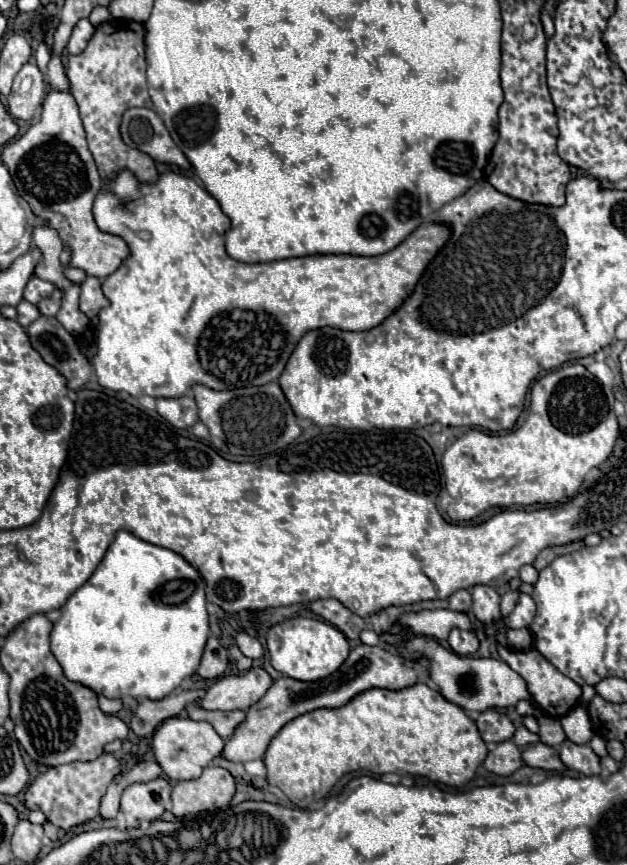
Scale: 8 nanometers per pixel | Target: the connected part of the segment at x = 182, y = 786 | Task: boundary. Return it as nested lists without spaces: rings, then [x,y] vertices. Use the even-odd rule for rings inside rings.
[[[206,767],[198,779],[178,781],[172,789],[172,813],[184,817],[200,811],[216,811],[230,805],[236,785],[230,771]]]

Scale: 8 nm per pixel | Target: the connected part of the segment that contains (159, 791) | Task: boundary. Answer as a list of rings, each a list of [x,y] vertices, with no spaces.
[[[158,777],[148,783],[136,783],[122,793],[122,813],[128,825],[158,819],[170,803],[170,783]]]

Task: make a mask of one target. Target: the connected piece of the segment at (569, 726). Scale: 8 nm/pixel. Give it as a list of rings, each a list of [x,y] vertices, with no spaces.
[[[576,705],[574,709],[570,709],[570,713],[566,713],[564,717],[560,717],[562,729],[566,733],[566,737],[574,743],[588,743],[592,737],[592,725],[588,719],[588,711],[580,705]]]

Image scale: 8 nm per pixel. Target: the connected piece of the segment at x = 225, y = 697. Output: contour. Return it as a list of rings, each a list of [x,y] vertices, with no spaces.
[[[252,667],[244,671],[244,675],[228,675],[220,677],[200,701],[204,709],[220,709],[220,711],[234,711],[234,709],[248,709],[264,697],[270,689],[272,677],[262,667]]]

